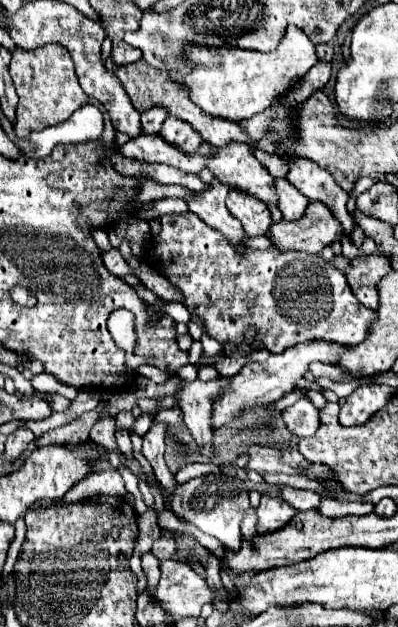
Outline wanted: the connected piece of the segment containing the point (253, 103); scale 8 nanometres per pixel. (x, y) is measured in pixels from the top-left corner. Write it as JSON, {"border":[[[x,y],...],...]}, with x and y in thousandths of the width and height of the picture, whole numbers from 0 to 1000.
{"border":[[[724,43],[698,78],[683,85],[623,81],[593,75],[563,78],[487,78],[482,91],[503,97],[472,123],[427,116],[432,129],[447,129],[477,142],[477,158],[533,187],[563,187],[583,193],[613,193],[633,183],[673,174],[709,148],[744,136],[784,104],[799,100],[789,88],[789,69],[749,43]]]}

